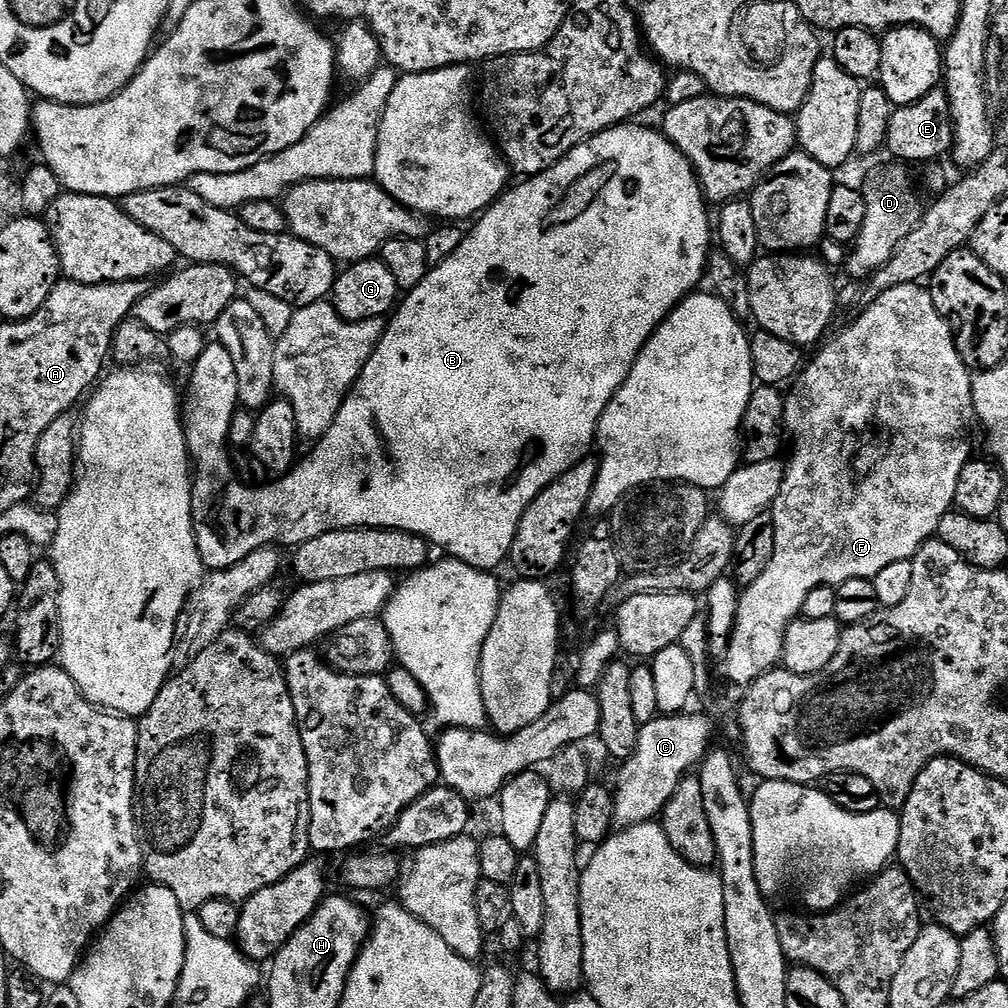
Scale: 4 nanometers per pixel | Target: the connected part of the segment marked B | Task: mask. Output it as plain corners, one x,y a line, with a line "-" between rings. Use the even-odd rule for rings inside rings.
625,122
605,132
597,132
545,172
521,179
517,188
512,186
501,192
473,223
477,224
465,231
462,246
458,246
446,262
429,267
420,285
411,289
405,300
403,297
399,301
374,354
370,354
362,374
338,410
338,418
334,418
322,439
315,441
313,448
316,449
285,476
268,482
272,484
265,488
244,486
230,462
225,446
234,414
238,412
238,374
234,374
234,362
226,346
219,342
205,343
200,357
190,365
192,377
188,380
188,397
182,400
184,437
188,459
194,469
192,525
205,569
229,568
242,562
256,548
280,544
299,546
310,542
310,538
318,538
318,534
340,532
343,528
393,528
409,532
427,540
429,545
445,548
451,559
485,570
496,570
503,560
505,563
509,559
514,534
518,522
522,522
522,514
526,514
526,506
530,506
546,486
589,455
588,447
593,447
598,422
622,382
626,382
638,354
655,334
656,327
701,287
706,276
710,249
714,244
714,224
710,216
708,220
710,205
704,198
700,177
659,127
647,128
636,123
640,122

